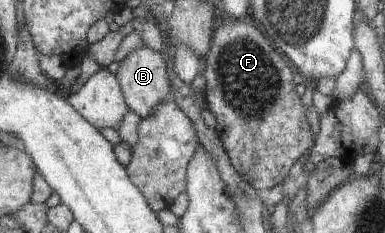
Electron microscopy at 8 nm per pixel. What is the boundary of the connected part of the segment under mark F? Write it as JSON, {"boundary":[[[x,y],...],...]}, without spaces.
{"boundary":[[[219,17],[216,22],[202,72],[206,79],[204,95],[207,108],[216,118],[214,130],[236,172],[258,192],[264,189],[270,191],[290,174],[290,168],[298,162],[298,158],[302,158],[315,145],[304,114],[305,108],[294,91],[292,78],[295,72],[248,19]]]}

